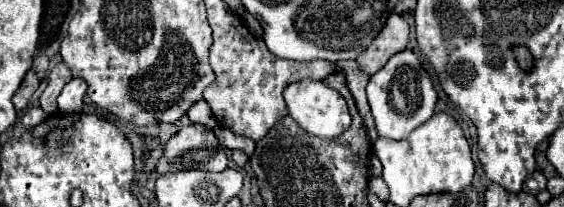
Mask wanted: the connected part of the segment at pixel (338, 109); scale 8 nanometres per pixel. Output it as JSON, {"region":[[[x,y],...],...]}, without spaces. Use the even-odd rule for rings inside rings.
{"region":[[[300,80],[290,84],[284,90],[284,100],[288,104],[290,116],[310,134],[314,136],[322,136],[322,138],[336,138],[338,134],[342,134],[348,126],[350,126],[350,114],[348,114],[348,106],[346,100],[332,88],[328,88],[324,82],[316,82],[316,80]]]}

